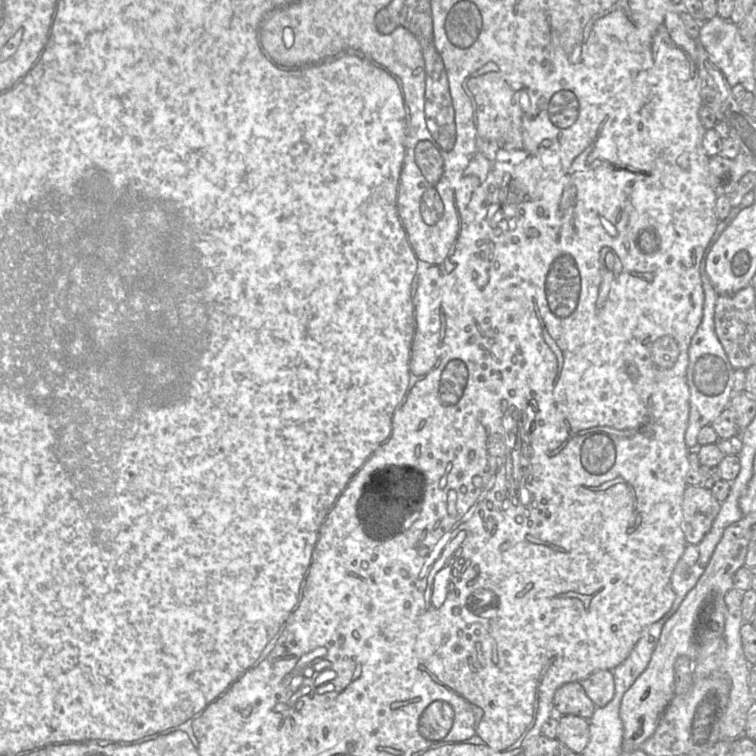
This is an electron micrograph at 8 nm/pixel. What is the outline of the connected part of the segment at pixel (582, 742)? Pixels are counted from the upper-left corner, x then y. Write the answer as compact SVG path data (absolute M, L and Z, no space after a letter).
M558 716L557 739L577 755L581 754L590 738L589 722L580 716Z

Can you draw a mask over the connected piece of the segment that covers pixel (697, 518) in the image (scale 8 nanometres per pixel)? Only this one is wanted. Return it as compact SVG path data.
M687 486L683 494L683 533L688 544L698 544L709 532L720 510L710 489Z

